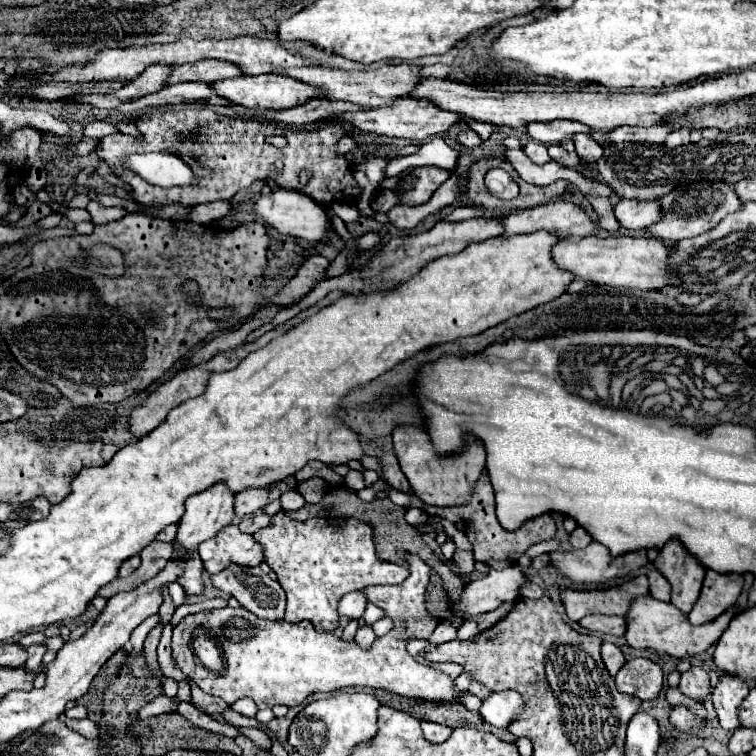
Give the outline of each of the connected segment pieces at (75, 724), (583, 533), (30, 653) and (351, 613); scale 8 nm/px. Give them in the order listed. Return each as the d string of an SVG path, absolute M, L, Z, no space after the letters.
M69 719L65 721L66 725L84 735L88 739L95 739L99 736L98 727L93 721L89 719Z
M577 527L577 529L571 533L569 541L571 541L571 545L573 545L573 547L577 547L577 549L583 549L583 547L587 547L587 545L593 541L593 537L589 535L589 531L587 531L587 529L583 529L583 527Z
M31 645L31 647L27 647L25 669L27 669L27 671L37 671L46 651L47 648L43 647L43 645Z
M353 591L353 593L347 593L341 601L339 601L339 615L341 617L349 617L349 619L361 619L363 617L363 611L365 611L365 605L367 605L367 599L361 591Z

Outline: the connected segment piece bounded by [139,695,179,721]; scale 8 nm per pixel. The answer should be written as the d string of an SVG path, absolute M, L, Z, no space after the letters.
M165 695L155 697L153 701L149 701L149 703L143 707L143 711L139 713L139 719L145 721L145 719L149 719L149 717L167 713L167 711L171 711L171 707L173 707L173 711L175 711L175 709L177 709L177 703L179 703L177 699L171 699L171 697L165 697Z

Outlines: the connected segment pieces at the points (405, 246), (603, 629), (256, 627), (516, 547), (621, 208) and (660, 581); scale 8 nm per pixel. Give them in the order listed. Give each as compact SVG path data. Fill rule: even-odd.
M469 219L469 221L461 221L461 223L437 223L431 231L425 231L425 233L419 233L419 235L391 237L391 239L383 245L383 249L377 251L377 253L369 259L369 263L367 263L363 269L353 269L353 271L349 271L349 273L345 273L345 275L341 275L341 277L333 277L333 279L321 281L301 303L297 303L297 305L293 305L293 307L283 309L281 313L277 313L275 319L271 321L271 325L263 325L263 327L259 327L257 331L253 331L253 333L247 337L247 341L253 341L253 339L257 339L261 333L267 333L269 327L277 327L277 325L283 325L285 321L293 319L299 311L303 311L303 309L311 307L313 303L321 301L321 299L325 297L325 293L329 293L329 291L335 291L335 289L341 289L341 291L343 291L343 289L345 289L347 293L359 293L361 287L363 287L365 283L381 283L381 281L385 281L385 283L389 283L389 285L395 285L397 281L401 283L401 281L409 279L409 277L413 277L413 275L415 275L421 267L425 267L427 263L431 263L431 261L435 261L435 259L439 259L439 257L443 257L443 255L455 255L455 253L459 253L461 249L465 249L467 245L471 245L471 243L475 243L475 241L485 241L485 239L497 237L497 235L501 235L501 231L503 231L503 227L499 225L497 219Z
M589 615L585 619L579 621L585 629L595 631L595 633L609 633L609 635L617 635L623 637L625 635L625 619L623 617L615 617L615 615Z
M213 609L207 613L187 615L173 629L173 659L177 667L205 693L221 697L229 705L241 697L251 697L259 709L273 705L299 705L311 693L329 693L345 687L385 689L409 699L425 701L461 701L467 691L455 687L455 679L447 673L415 661L407 653L407 643L417 633L427 637L427 619L409 623L393 619L393 629L377 637L369 649L361 649L353 639L345 641L329 631L317 631L309 621L267 621L249 613L247 609ZM197 627L205 627L207 635L221 643L225 657L225 673L215 673L203 667L191 649L191 639Z
M487 471L481 473L481 477L475 481L473 489L471 489L471 497L465 505L453 505L453 507L437 507L423 504L422 509L427 511L429 515L439 515L447 521L455 521L455 519L463 519L465 521L465 535L469 539L469 543L473 545L475 551L475 561L483 561L493 569L505 569L511 565L517 565L519 557L535 543L541 543L545 539L551 539L555 535L555 521L549 513L543 513L541 517L533 517L529 521L525 521L519 529L515 531L507 531L501 527L497 515L495 515L495 497L493 497L493 489L491 489L491 481Z
M621 199L615 205L615 217L621 223L621 227L637 231L637 229L649 227L651 223L657 223L661 219L661 213L659 213L657 199L653 199L653 201Z
M649 571L649 589L651 589L651 597L659 599L659 601L671 601L671 585L669 581L659 573L659 571Z

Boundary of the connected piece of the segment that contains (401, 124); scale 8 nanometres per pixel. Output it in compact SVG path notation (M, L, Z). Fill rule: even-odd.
M405 97L401 101L393 101L393 105L361 109L361 111L353 111L353 113L341 113L341 115L335 115L335 119L351 123L353 127L357 127L359 131L365 131L365 133L377 133L377 135L387 135L387 137L403 137L403 139L411 139L411 141L425 141L425 139L429 139L429 137L433 137L437 133L447 131L455 121L461 121L461 119L465 119L471 125L471 129L483 141L487 141L489 135L495 129L495 125L475 121L475 119L467 119L467 117L459 117L457 113L433 107L427 101L415 101L415 99L409 99L409 97Z

